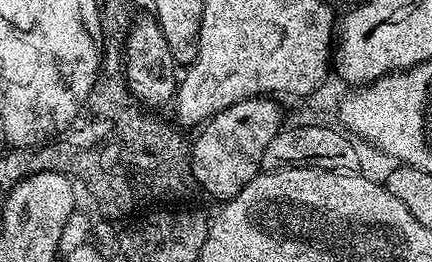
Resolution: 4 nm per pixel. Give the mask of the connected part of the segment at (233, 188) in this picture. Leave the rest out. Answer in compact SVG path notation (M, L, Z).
M269 96L249 97L220 111L197 130L190 170L208 198L228 202L260 172L264 147L284 128L282 109L274 101Z

